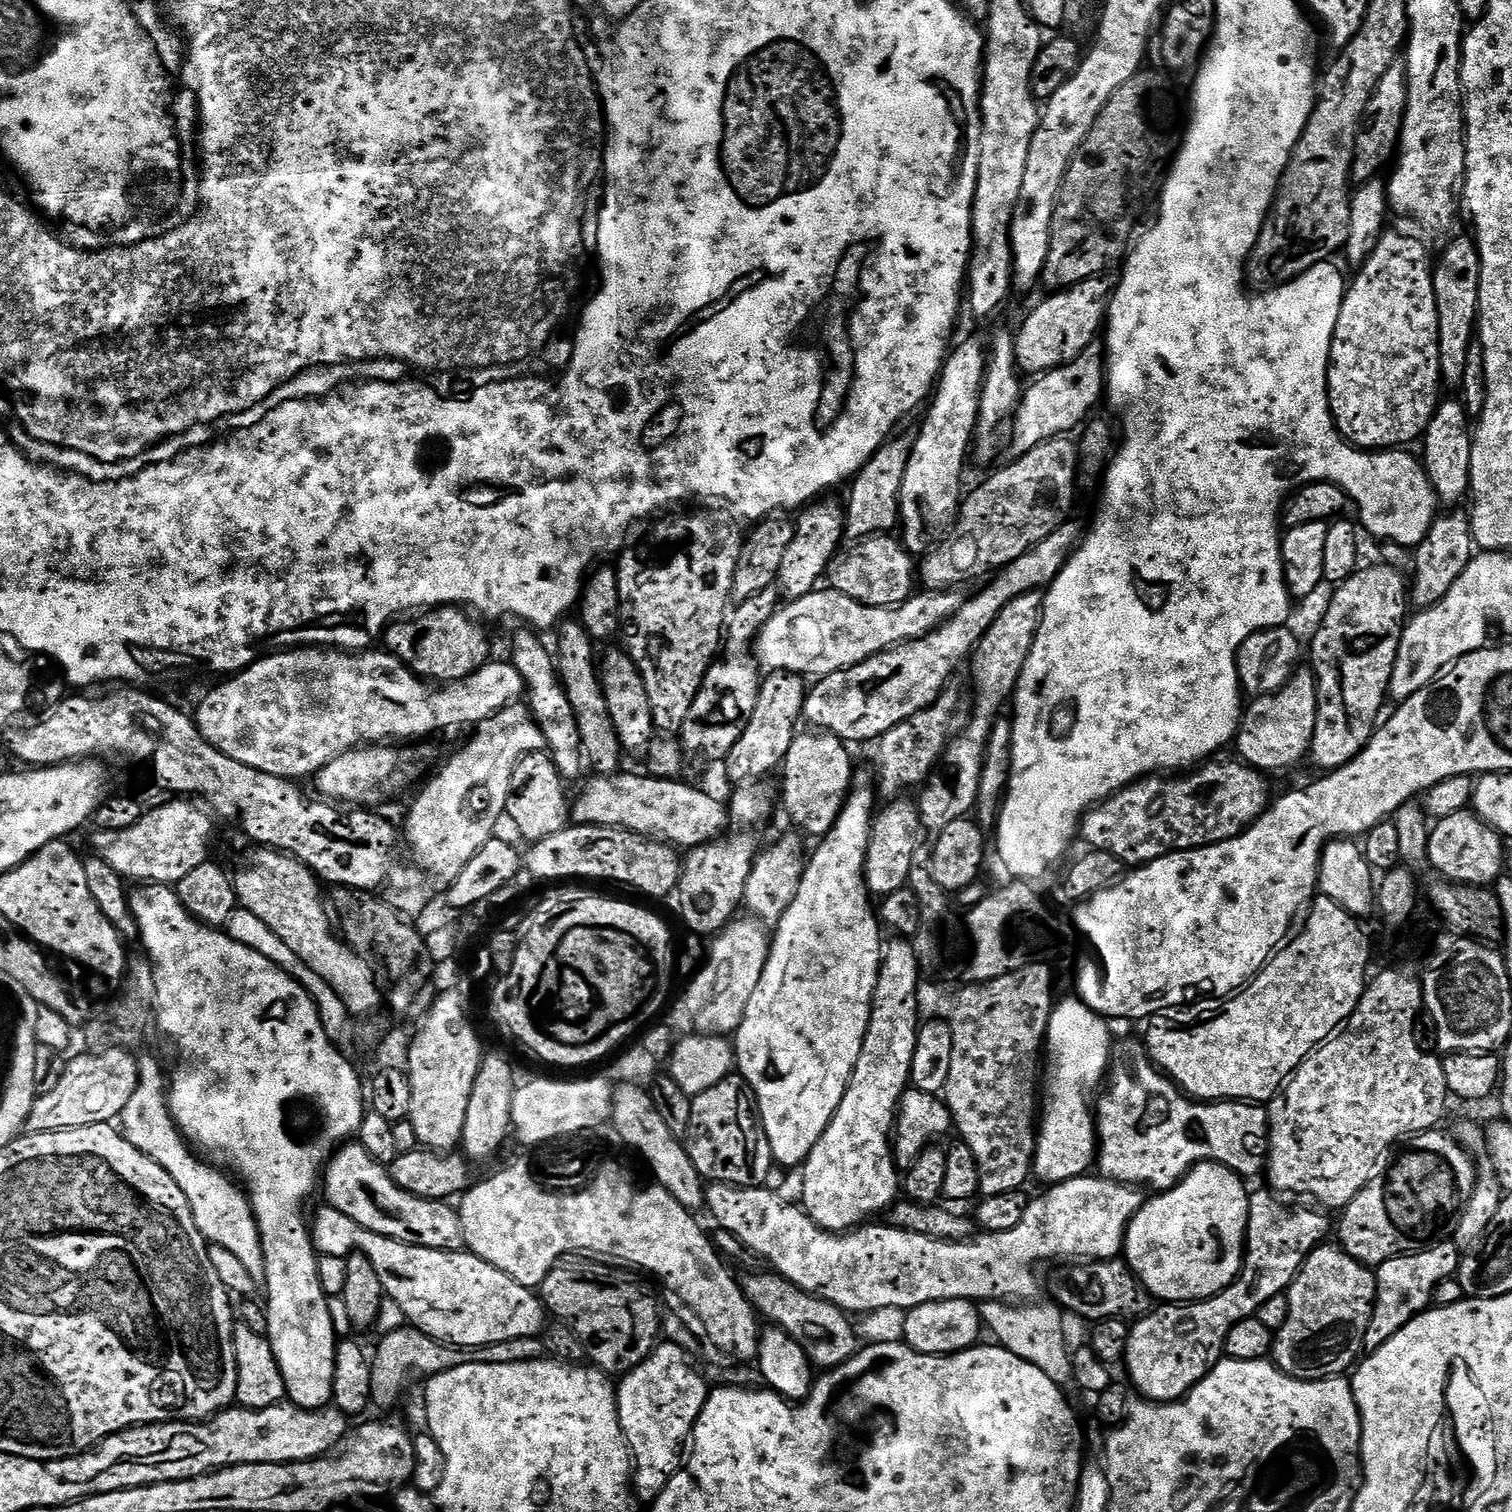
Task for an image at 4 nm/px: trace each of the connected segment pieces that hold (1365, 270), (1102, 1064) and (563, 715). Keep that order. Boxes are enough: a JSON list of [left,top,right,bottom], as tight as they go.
[[1328,231,1442,450],[1034,998,1114,1186],[510,630,586,782]]

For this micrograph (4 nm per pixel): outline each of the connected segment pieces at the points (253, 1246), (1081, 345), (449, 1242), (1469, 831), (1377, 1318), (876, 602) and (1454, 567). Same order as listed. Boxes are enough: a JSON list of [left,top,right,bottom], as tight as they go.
[[118,1055,264,1282],[1014,276,1114,374],[322,1142,464,1252],[1428,810,1504,886],[1364,1242,1461,1352],[826,535,918,608],[1410,510,1474,609]]

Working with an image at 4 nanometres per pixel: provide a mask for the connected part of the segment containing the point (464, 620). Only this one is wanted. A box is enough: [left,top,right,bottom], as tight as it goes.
[382,606,493,686]

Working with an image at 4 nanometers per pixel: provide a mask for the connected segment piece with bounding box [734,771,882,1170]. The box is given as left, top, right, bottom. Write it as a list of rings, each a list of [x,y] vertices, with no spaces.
[[[857,771],[854,776],[854,783],[848,793],[848,798],[844,801],[844,808],[840,811],[840,817],[836,819],[836,824],[828,831],[827,836],[817,843],[820,845],[817,846],[816,853],[813,856],[811,853],[807,857],[804,873],[798,886],[798,894],[794,898],[794,902],[790,902],[790,906],[786,910],[783,919],[780,920],[779,924],[775,925],[774,932],[776,932],[776,937],[771,937],[768,961],[762,970],[762,978],[746,1006],[746,1014],[740,1023],[740,1029],[734,1034],[734,1060],[738,1065],[739,1075],[743,1076],[745,1082],[756,1092],[756,1105],[760,1107],[760,1120],[764,1124],[764,1129],[768,1135],[772,1159],[779,1167],[789,1170],[799,1169],[803,1165],[804,1161],[808,1159],[810,1150],[814,1150],[818,1138],[822,1138],[826,1126],[830,1126],[830,1122],[846,1094],[846,1086],[850,1082],[852,1071],[858,1062],[858,1054],[862,1054],[864,1035],[870,1022],[872,995],[878,982],[880,958],[882,955],[882,935],[880,936],[882,924],[878,919],[877,913],[875,911],[872,913],[868,909],[870,893],[868,885],[864,882],[866,850],[872,837],[874,813],[878,808],[878,805],[876,806],[876,796],[878,797],[878,792],[874,787],[873,777],[871,780],[866,773]]]

